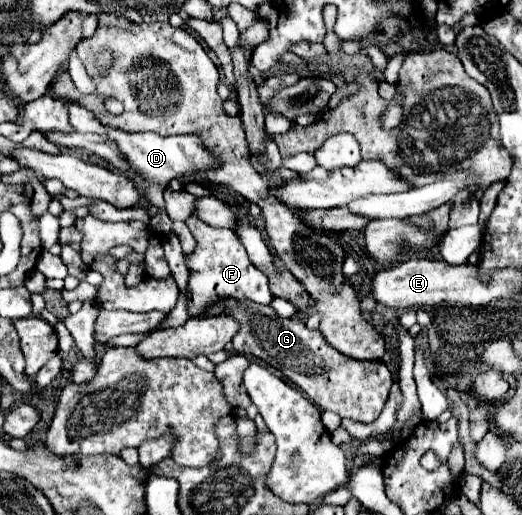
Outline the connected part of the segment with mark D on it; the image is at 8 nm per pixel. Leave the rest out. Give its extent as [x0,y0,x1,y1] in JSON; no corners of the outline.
[106,127,220,209]

